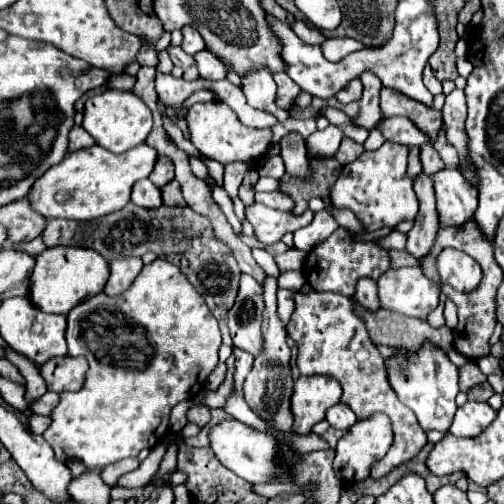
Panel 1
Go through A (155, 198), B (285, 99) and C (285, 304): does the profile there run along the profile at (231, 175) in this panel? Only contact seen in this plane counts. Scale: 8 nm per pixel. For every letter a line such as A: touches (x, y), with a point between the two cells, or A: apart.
A: apart
B: apart
C: apart

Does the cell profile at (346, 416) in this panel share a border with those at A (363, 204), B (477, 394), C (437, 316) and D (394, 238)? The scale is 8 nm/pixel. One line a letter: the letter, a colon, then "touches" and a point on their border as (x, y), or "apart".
A: apart
B: apart
C: apart
D: apart

